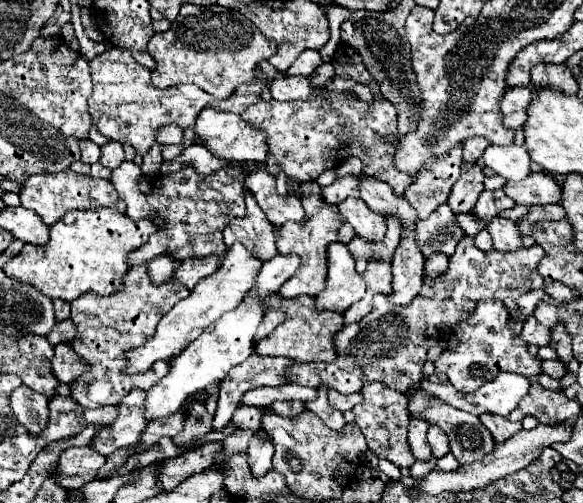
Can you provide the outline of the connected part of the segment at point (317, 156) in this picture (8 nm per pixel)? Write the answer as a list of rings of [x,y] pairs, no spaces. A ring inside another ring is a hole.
[[[339,43],[333,55],[333,69],[335,69],[333,81],[319,87],[329,93],[327,97],[313,95],[313,99],[297,99],[297,101],[275,101],[275,99],[269,103],[259,101],[247,107],[241,113],[241,117],[267,133],[269,143],[267,165],[279,163],[285,175],[289,177],[291,185],[315,181],[323,171],[341,165],[349,157],[359,157],[363,163],[363,173],[375,175],[377,179],[389,183],[393,193],[401,195],[415,181],[417,175],[401,173],[393,165],[397,143],[385,141],[387,135],[401,139],[397,131],[395,107],[381,97],[377,83],[373,83],[373,77],[361,63],[357,51],[345,47],[345,43]],[[355,85],[367,85],[373,93],[373,103],[359,101],[353,93]],[[329,143],[337,143],[331,147],[331,153]]]

